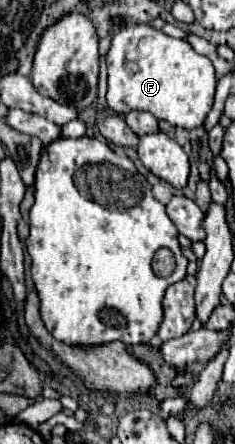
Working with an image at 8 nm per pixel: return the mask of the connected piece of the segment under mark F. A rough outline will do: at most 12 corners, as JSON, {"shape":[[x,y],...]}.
{"shape":[[149,23],[107,53],[107,105],[191,131],[213,107],[213,63]]}

